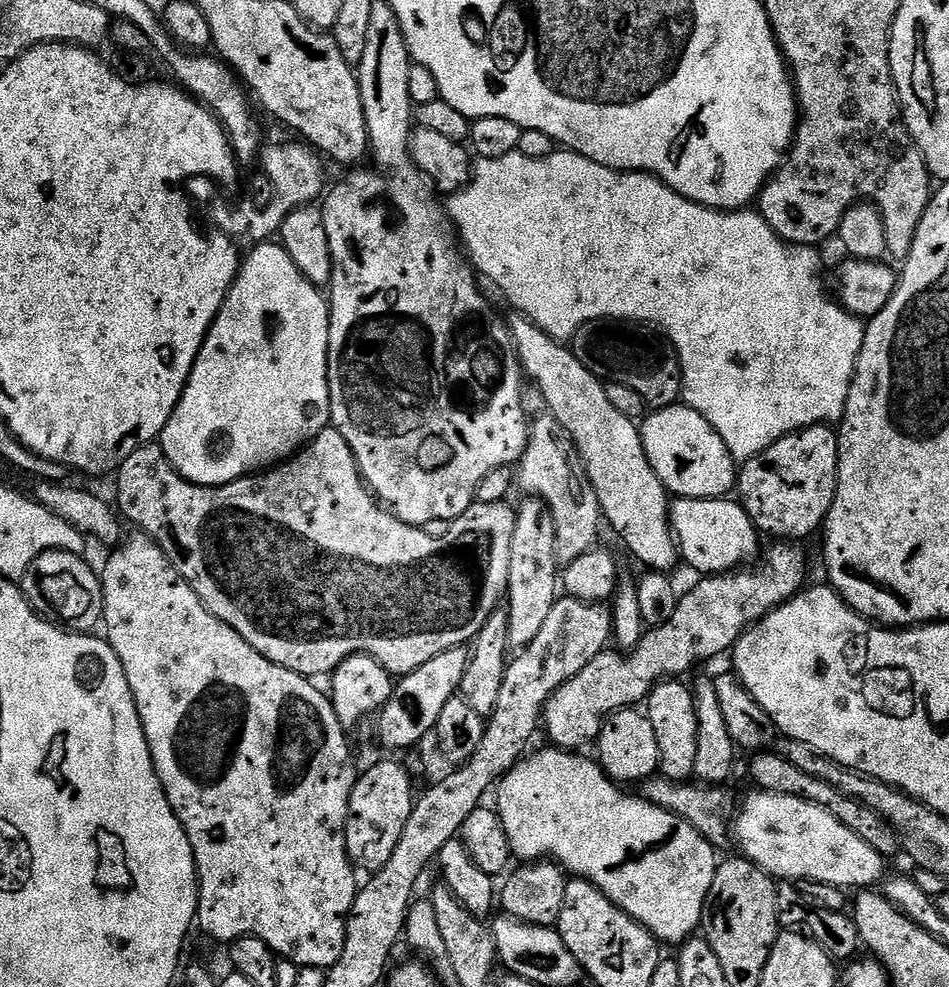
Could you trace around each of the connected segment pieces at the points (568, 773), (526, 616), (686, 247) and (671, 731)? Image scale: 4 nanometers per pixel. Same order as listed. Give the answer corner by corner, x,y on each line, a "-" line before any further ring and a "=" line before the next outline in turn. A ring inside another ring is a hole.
555,746
547,747
541,752
534,753
535,751
533,751
531,754
525,755
505,776
500,777
494,788
494,796
496,792
494,808
500,813
500,821
506,830
506,838
512,847
513,857
520,862
536,862
541,858
547,858
549,861
559,864
565,873
588,880
598,890
602,890
602,894
606,894
606,898
610,898
610,902
614,902
626,915
637,920
650,935
656,937
657,941
663,942
665,945
667,945
666,943
673,944
673,946
683,944
695,933
692,932
695,928
697,931
701,927
704,918
704,903
710,894
710,886
714,882
716,873
717,849
713,848
706,838
702,838
702,834
698,834
698,830
694,830
694,826
689,820
678,818
639,795
627,796
626,793
620,792
621,785
605,776
604,769
595,759
587,760
586,757
580,756
584,754
577,754
572,750
561,750
=
535,498
525,499
524,505
519,505
516,514
516,529
514,530
514,542
510,542
510,578
508,579
508,591
506,593
506,611
508,613
508,642
513,649
522,650
534,637
538,630
546,623
546,617
556,605
558,599
558,565
556,563
556,531
552,515
542,500
=
557,150
550,158
541,160
526,158
517,151
506,154
506,158
477,159
467,186
447,197
446,211
473,269
483,279
485,276
490,283
496,284
497,290
516,307
515,311
521,316
527,316
547,336
561,342
571,341
573,334
592,320
635,322
663,333
680,360
680,394
683,403
702,414
702,418
706,418
706,422
718,430
733,460
743,462
754,458
765,452
774,441
792,432
800,432
803,428
815,424
832,426
843,420
858,354
864,341
865,321
859,316
850,315
833,299
829,289
828,292
824,289
824,280
820,277
820,256
816,253
819,251
806,244
789,244
781,240
774,230
770,230
759,211
721,212
719,208
707,208
687,200
647,172
616,172
613,168
598,166
598,162
590,162
590,158
567,150
=
669,678
657,684
647,698
646,715
658,738
659,775
666,780
688,782
693,779
694,757
698,755
698,714
694,710
691,687
680,683
684,682

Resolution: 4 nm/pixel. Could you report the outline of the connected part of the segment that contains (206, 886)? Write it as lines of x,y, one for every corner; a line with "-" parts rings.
136,530
131,533
133,536
125,535
120,543
111,549
112,557
104,564
104,572
99,573
100,585
102,586
102,598
104,599
104,619
102,621
103,635
108,641
108,645
114,650
114,654
118,654
118,658
122,662
122,670
126,674
126,682
130,682
130,690
134,694
134,702
136,709
140,715
142,722
142,730
146,734
146,742
150,746
150,754
152,761
156,767
158,778
164,787
166,798
170,802
170,806
174,810
174,814
182,822
182,830
186,830
186,838
190,838
190,846
194,850
194,862
196,863
196,878
200,881
200,911
198,913
198,928
201,928
208,936
213,936
216,940
225,940
231,942
240,940
244,936
253,936
262,942
266,942
266,946
270,946
270,950
275,952
277,957
282,960
294,962
300,968
333,968
338,962
338,958
342,958
342,946
344,945
344,931
348,925
348,911
352,908
352,903
358,891
358,880
356,884
357,873
352,867
352,861
348,859
348,851
346,850
346,842
344,841
344,827
346,826
346,818
348,817
348,807
350,806
350,794
356,785
356,777
358,775
358,767
352,761
352,748
348,745
349,733
342,726
342,722
338,722
338,714
334,714
334,706
331,699
327,695
324,696
315,688
313,681
307,676
299,676
294,670
286,670
282,666
278,666
274,662
270,662
270,658
266,658
262,654
258,654
258,650
254,650
254,646
250,646
250,642
246,642
246,638
242,638
242,634
238,634
238,630
234,630
230,626
226,626
226,622
219,620
212,611
202,602
202,598
198,598
198,594
194,594
194,590
186,582
186,578
182,578
182,574
178,574
178,570
166,558
164,551
150,537
145,536
143,532

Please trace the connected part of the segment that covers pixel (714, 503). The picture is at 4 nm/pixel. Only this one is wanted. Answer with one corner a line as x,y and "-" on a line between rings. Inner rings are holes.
676,498
670,504
672,534
676,538
679,555
705,577
739,569
756,555
762,543
761,533
746,514
743,504
732,498
718,500
685,500
-
733,500
733,501
732,501

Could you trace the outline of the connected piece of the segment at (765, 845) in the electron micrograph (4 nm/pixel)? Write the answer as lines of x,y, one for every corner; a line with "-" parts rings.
752,790
735,813
734,844
735,840
744,851
741,852
743,859
757,864
780,882
804,880
845,890
868,890
886,876
886,858
878,854
870,842
862,842
862,838
858,838
850,826
842,826
830,810
786,794

